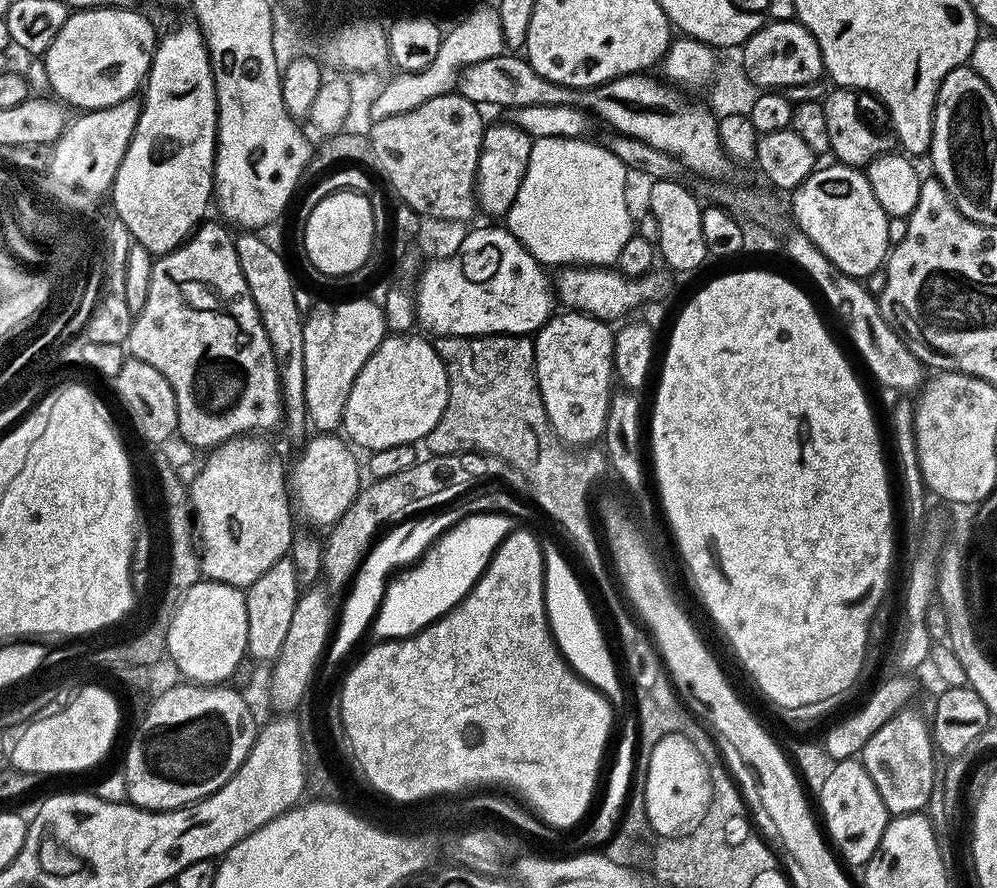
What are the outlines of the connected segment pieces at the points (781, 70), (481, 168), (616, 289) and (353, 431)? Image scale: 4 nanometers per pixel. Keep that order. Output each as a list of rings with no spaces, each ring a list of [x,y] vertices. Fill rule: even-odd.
[[[772,20],[761,23],[757,32],[743,44],[745,50],[745,72],[760,90],[785,90],[806,83],[812,83],[818,77],[825,75],[824,59],[818,50],[818,42],[799,20]]]
[[[514,122],[508,124],[489,123],[484,129],[482,150],[476,167],[474,200],[488,216],[507,217],[510,206],[518,198],[522,178],[530,162],[533,137],[523,132]]]
[[[564,266],[559,269],[560,277],[554,280],[554,288],[559,303],[561,300],[565,309],[595,316],[605,322],[620,322],[627,312],[643,304],[652,304],[655,300],[664,300],[671,294],[673,273],[663,271],[653,270],[645,276],[623,276],[612,266]]]
[[[385,335],[378,350],[374,350],[366,366],[362,366],[358,378],[354,378],[354,386],[346,398],[342,432],[356,448],[368,448],[367,451],[373,453],[403,444],[415,445],[418,440],[423,441],[430,434],[430,430],[434,430],[434,426],[438,426],[448,405],[448,365],[445,357],[436,353],[431,339],[414,335]]]

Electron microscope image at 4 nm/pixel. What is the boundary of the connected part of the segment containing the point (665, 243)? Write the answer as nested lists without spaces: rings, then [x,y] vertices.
[[[679,179],[671,180],[652,180],[650,186],[652,189],[648,192],[648,208],[652,211],[652,216],[656,219],[654,230],[658,234],[658,256],[661,261],[665,260],[667,267],[673,273],[692,272],[704,259],[709,259],[709,252],[706,246],[706,240],[702,232],[702,204],[696,201],[696,196],[684,184],[679,184]]]

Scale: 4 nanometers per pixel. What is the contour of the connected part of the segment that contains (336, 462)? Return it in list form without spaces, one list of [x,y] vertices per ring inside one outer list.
[[[335,433],[318,434],[305,446],[294,466],[289,467],[288,488],[295,511],[316,526],[332,527],[352,505],[362,486],[358,464],[349,449],[345,439]]]

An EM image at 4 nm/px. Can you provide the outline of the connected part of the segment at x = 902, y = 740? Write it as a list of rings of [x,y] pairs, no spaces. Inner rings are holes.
[[[901,710],[891,716],[866,742],[858,759],[863,764],[870,782],[878,790],[889,817],[910,816],[927,809],[931,792],[938,784],[938,766],[932,761],[934,743],[930,724],[916,712]]]

